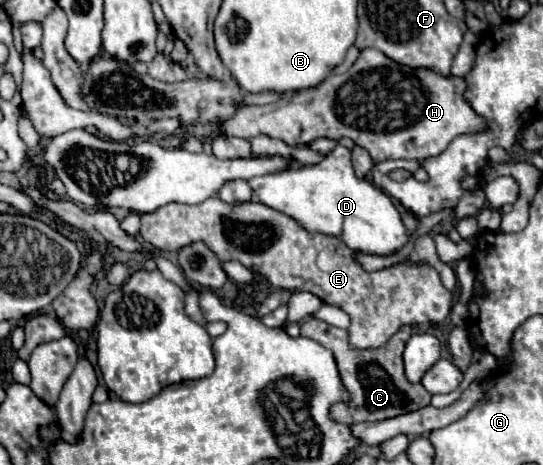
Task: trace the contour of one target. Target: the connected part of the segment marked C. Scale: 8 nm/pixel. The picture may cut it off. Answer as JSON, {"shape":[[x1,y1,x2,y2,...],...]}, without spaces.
{"shape":[[308,318,306,322,300,324,300,334,316,340,324,348,330,348,338,372,342,378,342,384,346,392,350,394,348,402,336,402,330,406,330,418,334,422,342,424,356,424,356,422,378,422,386,418,394,418,418,408,424,408,430,404,430,394,424,390,422,384,412,384,408,382,404,374,404,362,402,362,402,352,408,342,408,336,412,334,410,326,402,326,390,340,384,344,380,350,352,350,348,346,348,334,342,328,330,326,324,320,318,318]]}

